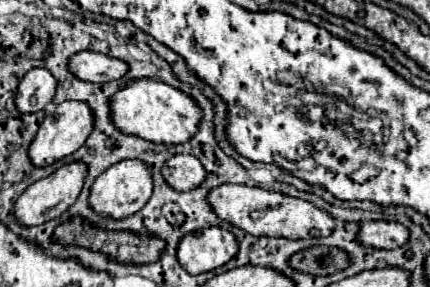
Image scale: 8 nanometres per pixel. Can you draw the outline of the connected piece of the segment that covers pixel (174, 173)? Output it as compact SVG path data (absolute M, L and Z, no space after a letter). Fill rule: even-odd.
M174 154L164 166L162 176L168 186L174 190L192 190L206 178L206 170L202 168L200 160L190 154Z

